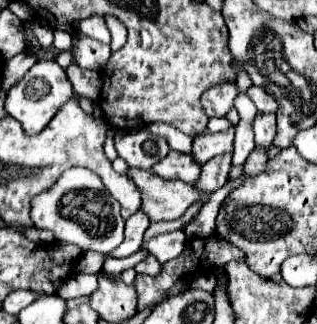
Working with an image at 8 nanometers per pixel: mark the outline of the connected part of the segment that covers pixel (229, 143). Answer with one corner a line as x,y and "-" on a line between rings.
235,125
219,131
219,133
203,133
203,137
195,137
193,141
193,151
191,155
199,161
205,163
215,155
223,155
223,153
231,153
233,151
233,137
235,137

